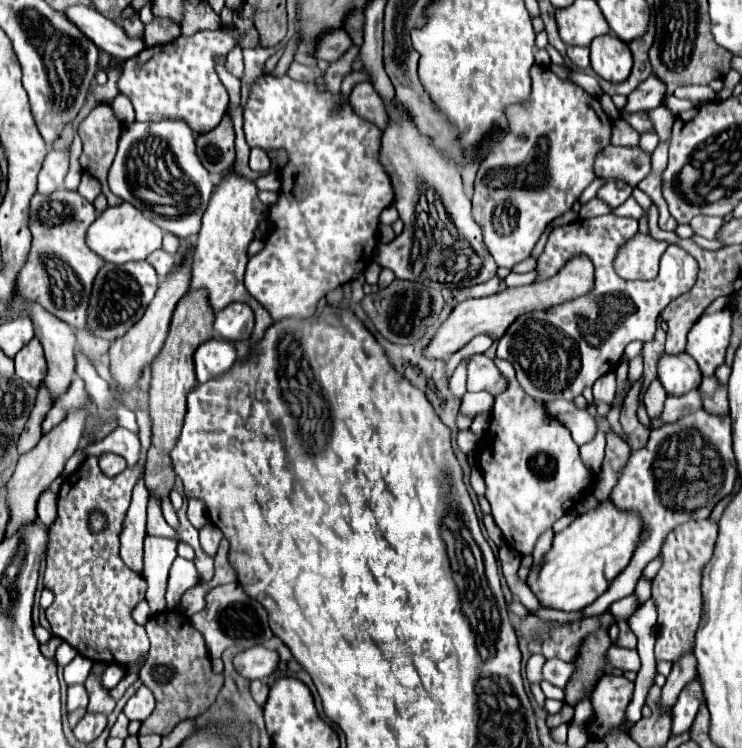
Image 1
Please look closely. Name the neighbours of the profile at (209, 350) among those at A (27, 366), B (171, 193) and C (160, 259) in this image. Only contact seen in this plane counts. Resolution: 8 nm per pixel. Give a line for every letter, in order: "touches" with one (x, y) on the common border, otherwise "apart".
A: apart
B: apart
C: apart

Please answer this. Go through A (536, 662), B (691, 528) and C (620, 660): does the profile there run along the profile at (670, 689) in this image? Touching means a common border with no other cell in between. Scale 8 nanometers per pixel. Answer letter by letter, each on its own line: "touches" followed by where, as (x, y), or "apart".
A: apart
B: touches (682, 655)
C: apart

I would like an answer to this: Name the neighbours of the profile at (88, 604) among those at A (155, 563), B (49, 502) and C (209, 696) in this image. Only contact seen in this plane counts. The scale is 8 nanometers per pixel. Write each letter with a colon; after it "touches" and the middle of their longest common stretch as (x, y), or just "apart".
A: touches (146, 585)
B: touches (56, 511)
C: touches (147, 637)

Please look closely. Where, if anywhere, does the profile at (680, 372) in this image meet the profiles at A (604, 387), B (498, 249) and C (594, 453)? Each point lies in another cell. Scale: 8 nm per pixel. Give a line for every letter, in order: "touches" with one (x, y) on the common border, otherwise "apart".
A: apart
B: apart
C: apart

